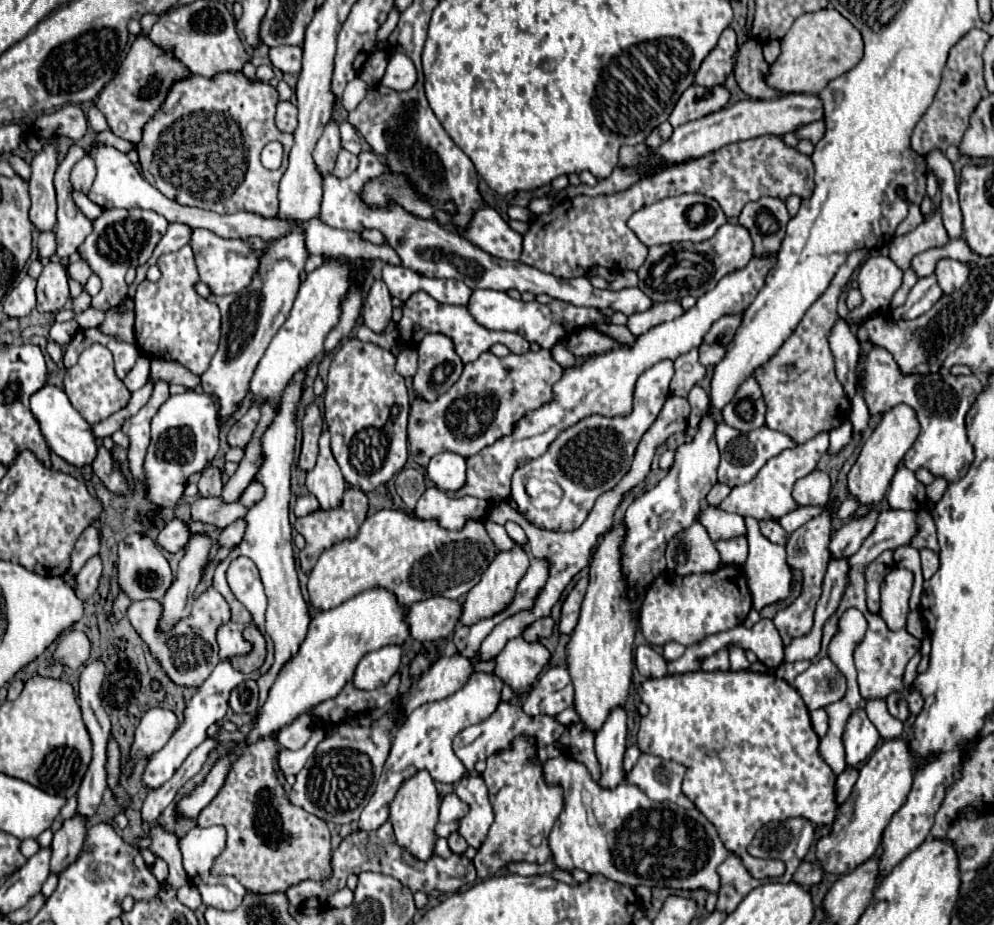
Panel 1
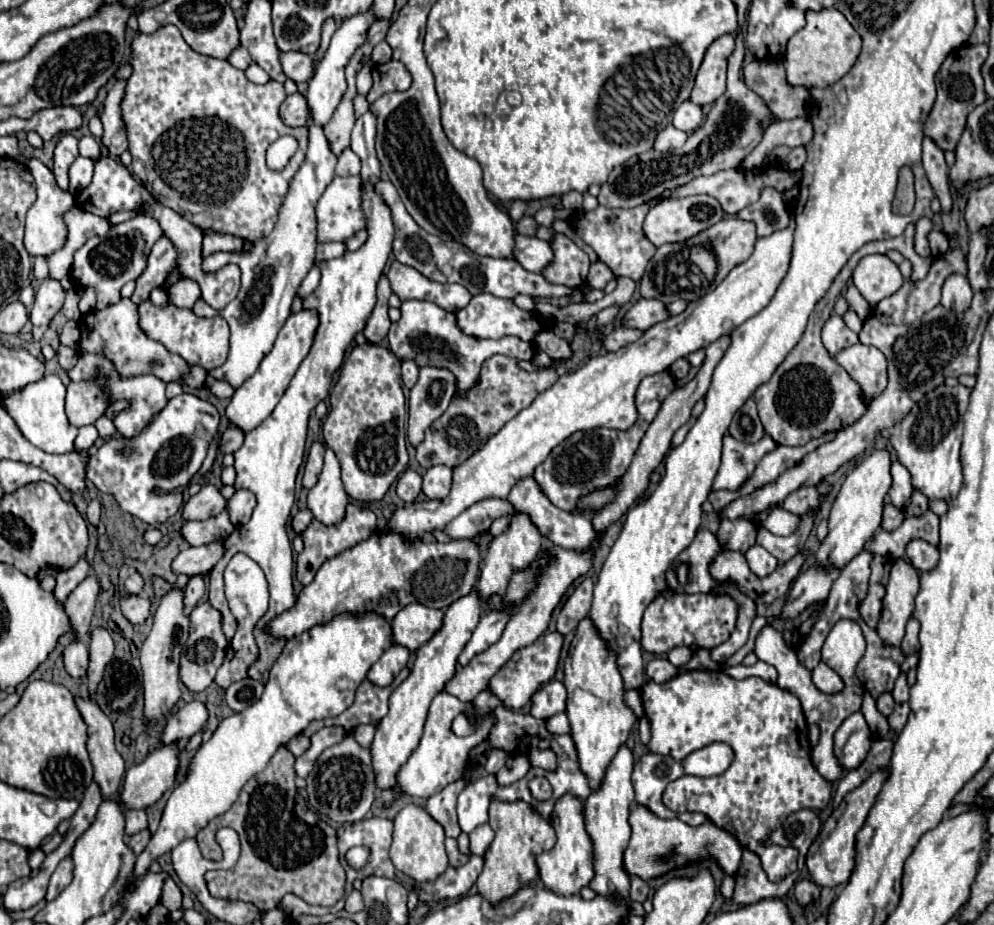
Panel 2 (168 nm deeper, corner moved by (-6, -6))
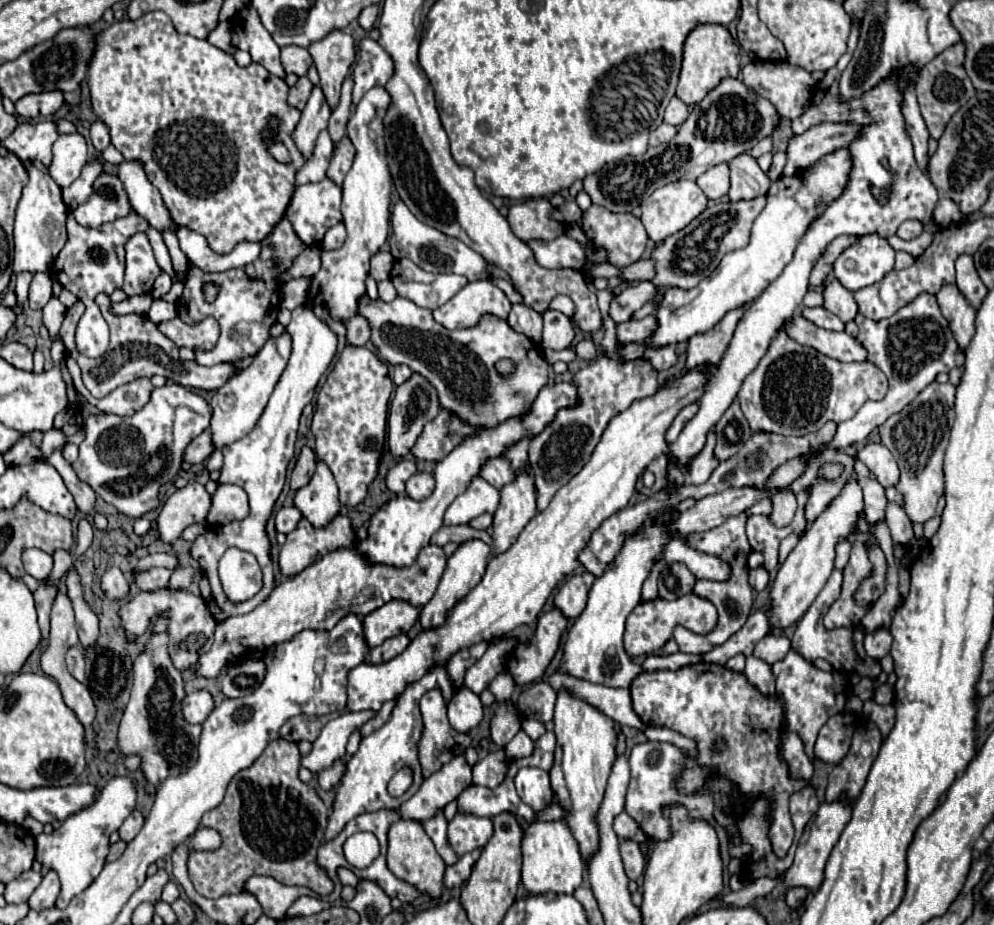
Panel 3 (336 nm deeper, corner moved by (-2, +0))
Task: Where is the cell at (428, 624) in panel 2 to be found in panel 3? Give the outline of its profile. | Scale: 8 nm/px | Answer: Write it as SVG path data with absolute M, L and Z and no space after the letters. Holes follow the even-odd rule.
M390 601L384 607L364 615L362 625L364 625L366 645L372 649L384 643L384 639L406 633L414 625L418 615L420 611L416 607L412 607L410 603L400 603L400 601Z

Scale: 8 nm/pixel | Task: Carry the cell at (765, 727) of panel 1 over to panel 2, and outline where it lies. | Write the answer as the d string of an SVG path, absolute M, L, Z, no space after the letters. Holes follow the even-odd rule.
M686 671L676 675L664 685L648 681L642 691L642 703L646 717L650 719L652 739L648 749L658 755L668 755L676 761L682 761L692 751L698 751L716 741L726 743L734 751L734 761L730 767L718 777L680 777L670 783L664 791L664 805L676 813L684 811L700 811L706 815L716 827L728 831L742 847L756 853L762 861L762 869L768 879L778 883L790 873L796 871L796 849L782 847L764 847L760 841L768 837L768 833L782 825L782 821L800 811L800 809L816 809L824 811L832 801L834 785L824 779L816 767L812 765L812 747L808 741L808 723L802 713L802 705L796 695L778 685L764 681L760 677L748 677L744 681L736 681L728 677L724 671Z

